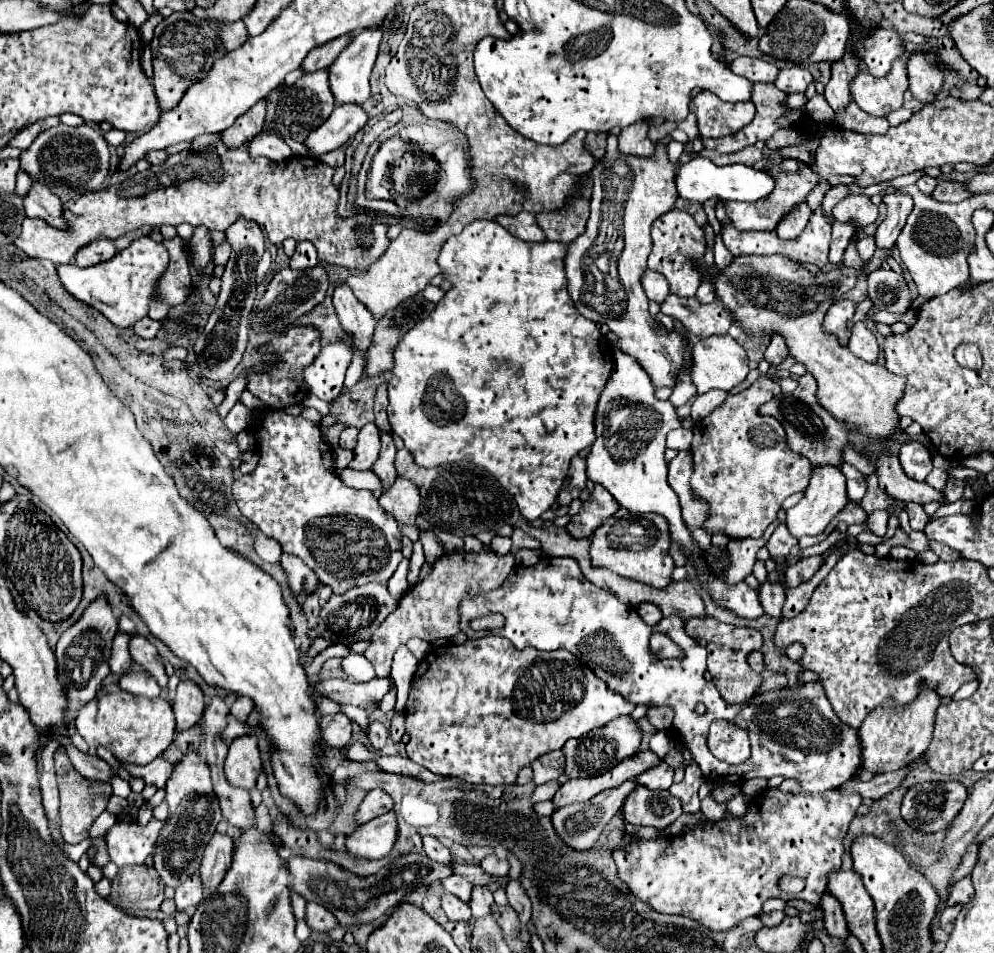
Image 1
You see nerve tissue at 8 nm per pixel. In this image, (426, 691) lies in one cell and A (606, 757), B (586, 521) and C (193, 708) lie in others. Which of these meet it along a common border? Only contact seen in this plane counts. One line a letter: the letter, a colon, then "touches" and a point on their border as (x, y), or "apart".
A: touches (592, 729)
B: apart
C: apart

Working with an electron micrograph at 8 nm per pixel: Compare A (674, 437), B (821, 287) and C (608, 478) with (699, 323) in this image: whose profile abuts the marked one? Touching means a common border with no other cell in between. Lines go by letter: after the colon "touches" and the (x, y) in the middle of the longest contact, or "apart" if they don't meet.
A: apart
B: touches (726, 309)
C: apart

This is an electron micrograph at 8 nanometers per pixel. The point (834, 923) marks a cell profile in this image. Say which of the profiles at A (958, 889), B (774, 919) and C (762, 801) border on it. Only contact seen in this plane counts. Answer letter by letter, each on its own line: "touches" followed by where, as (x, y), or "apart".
A: apart
B: apart
C: touches (820, 898)

